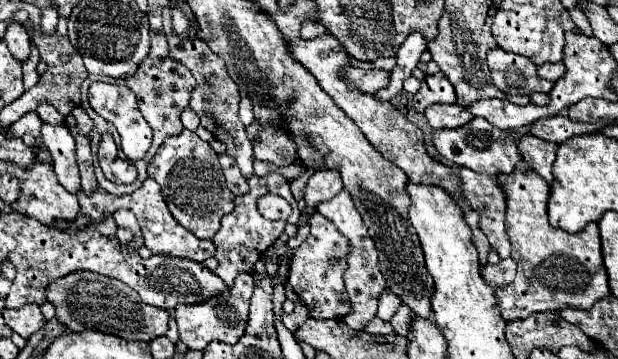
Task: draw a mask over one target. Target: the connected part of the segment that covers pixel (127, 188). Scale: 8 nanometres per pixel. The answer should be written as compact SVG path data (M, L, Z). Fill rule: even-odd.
M150 49L150 55L140 63L138 71L132 77L128 77L128 79L110 79L110 83L120 83L120 85L126 85L134 91L134 95L138 99L138 109L140 109L142 117L148 121L148 125L154 131L152 147L148 149L148 153L142 161L136 161L138 179L132 185L108 185L108 179L104 177L104 173L100 173L102 177L96 177L98 185L104 187L108 193L124 195L124 193L136 191L144 183L144 179L148 177L148 173L146 173L148 161L154 157L154 153L164 143L164 139L168 139L172 135L180 135L180 129L184 129L180 115L184 107L188 107L188 99L191 98L191 93L186 93L186 91L192 91L192 85L186 85L186 81L174 81L174 69L170 69L170 55L168 53L154 53L152 49ZM184 95L190 95L190 97L184 97Z

